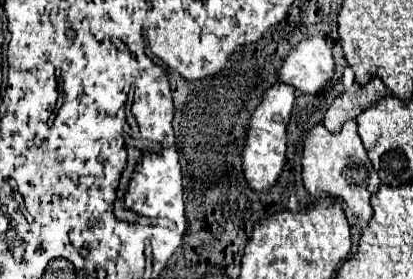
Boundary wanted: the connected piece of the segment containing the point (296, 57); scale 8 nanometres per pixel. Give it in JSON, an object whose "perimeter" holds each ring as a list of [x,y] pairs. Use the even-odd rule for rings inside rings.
{"perimeter":[[[323,37],[303,39],[279,69],[279,81],[303,93],[319,93],[335,75],[335,59]]]}

